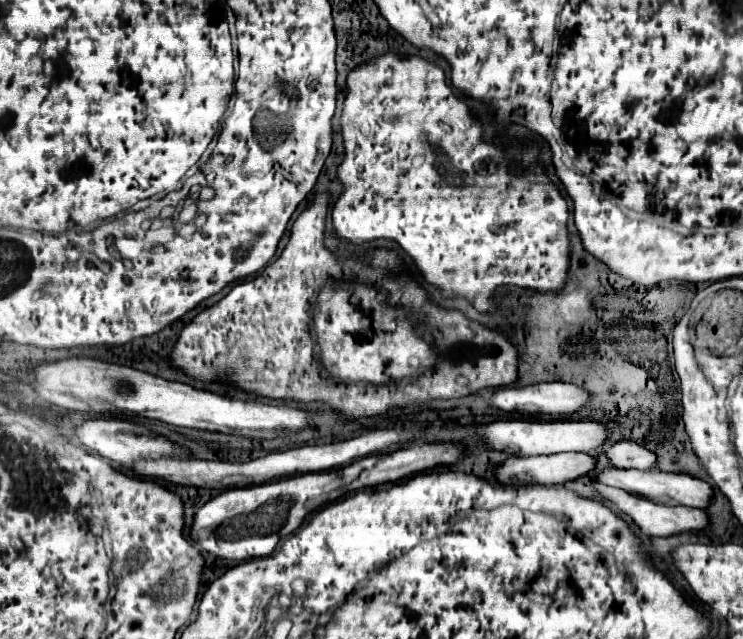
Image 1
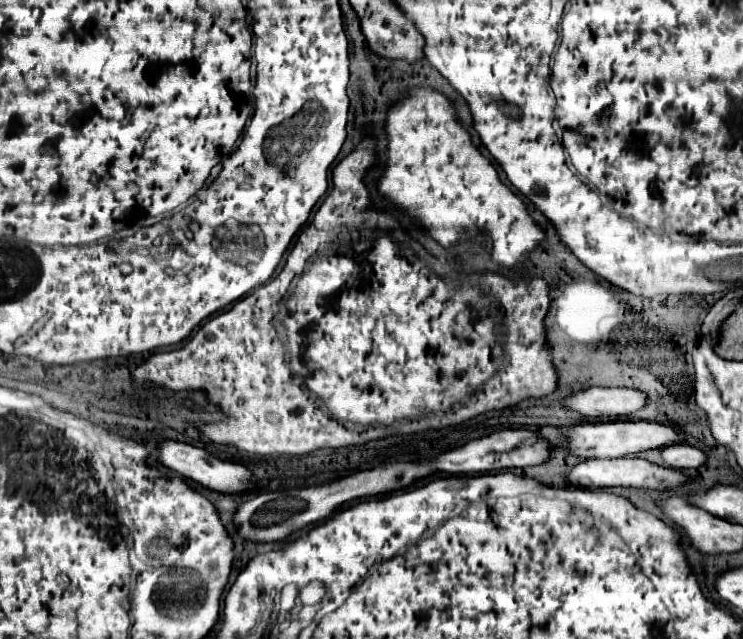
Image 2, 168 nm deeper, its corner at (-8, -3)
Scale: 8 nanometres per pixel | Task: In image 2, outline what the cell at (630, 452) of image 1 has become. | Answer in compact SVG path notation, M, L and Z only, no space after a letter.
M666 445L660 447L660 459L664 467L696 469L706 461L706 455L690 445Z

